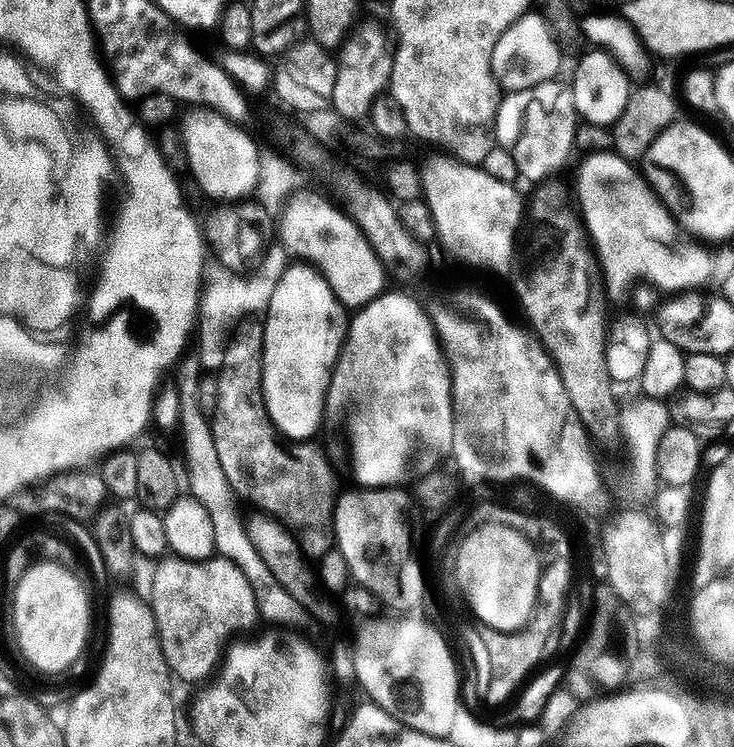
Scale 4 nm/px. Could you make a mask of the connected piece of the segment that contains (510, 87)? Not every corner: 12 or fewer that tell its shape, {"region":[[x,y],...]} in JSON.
{"region":[[539,11],[494,42],[492,76],[505,93],[553,79],[562,53]]}

